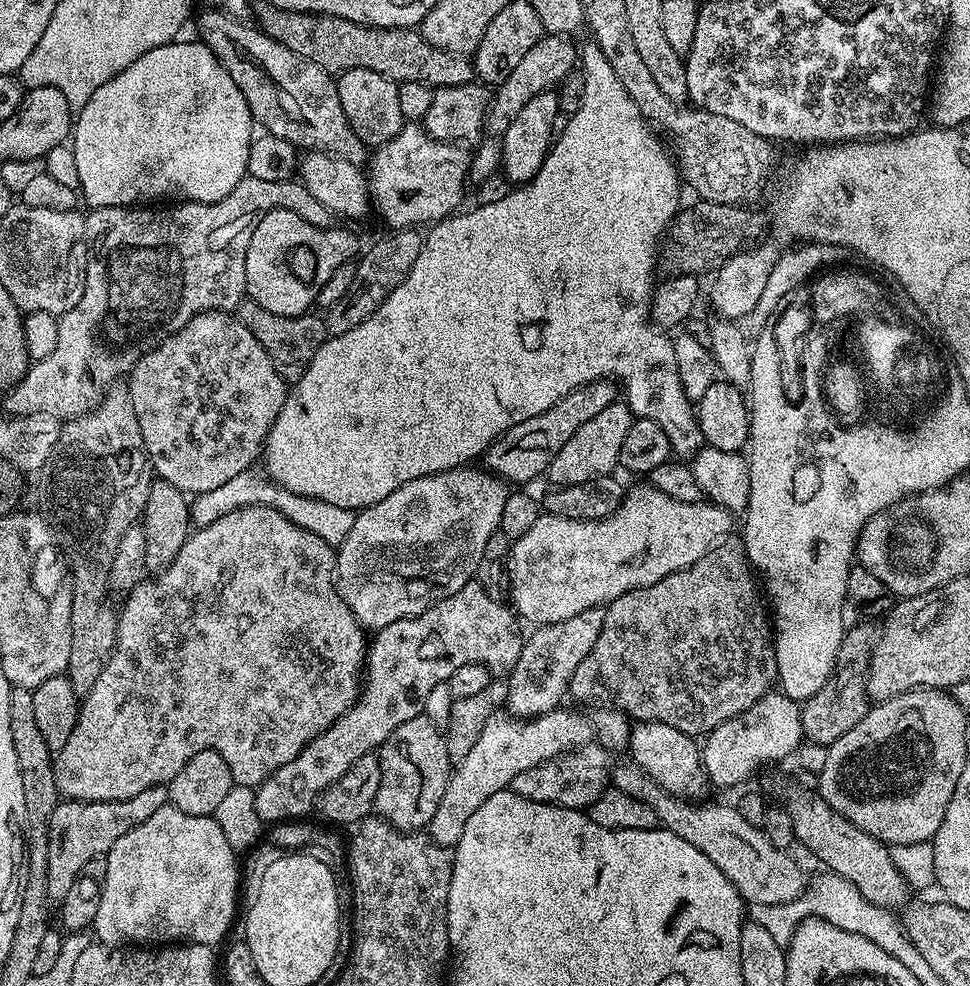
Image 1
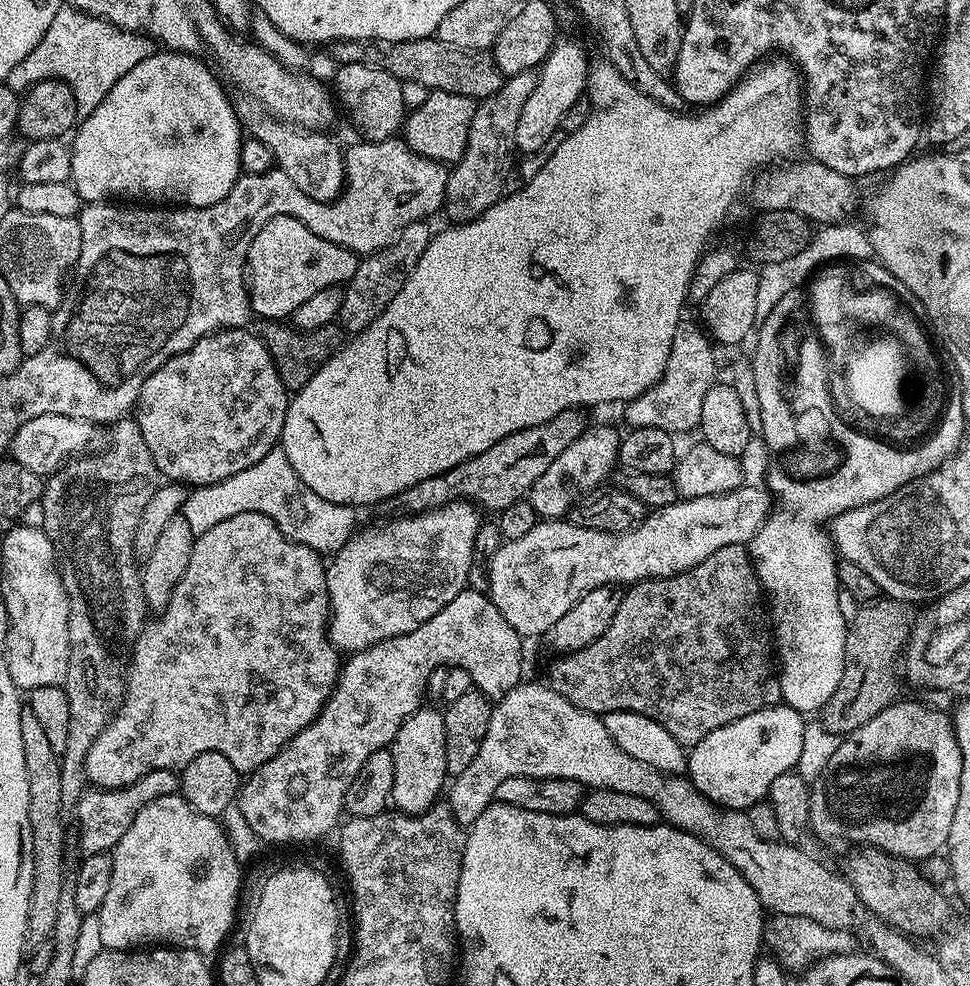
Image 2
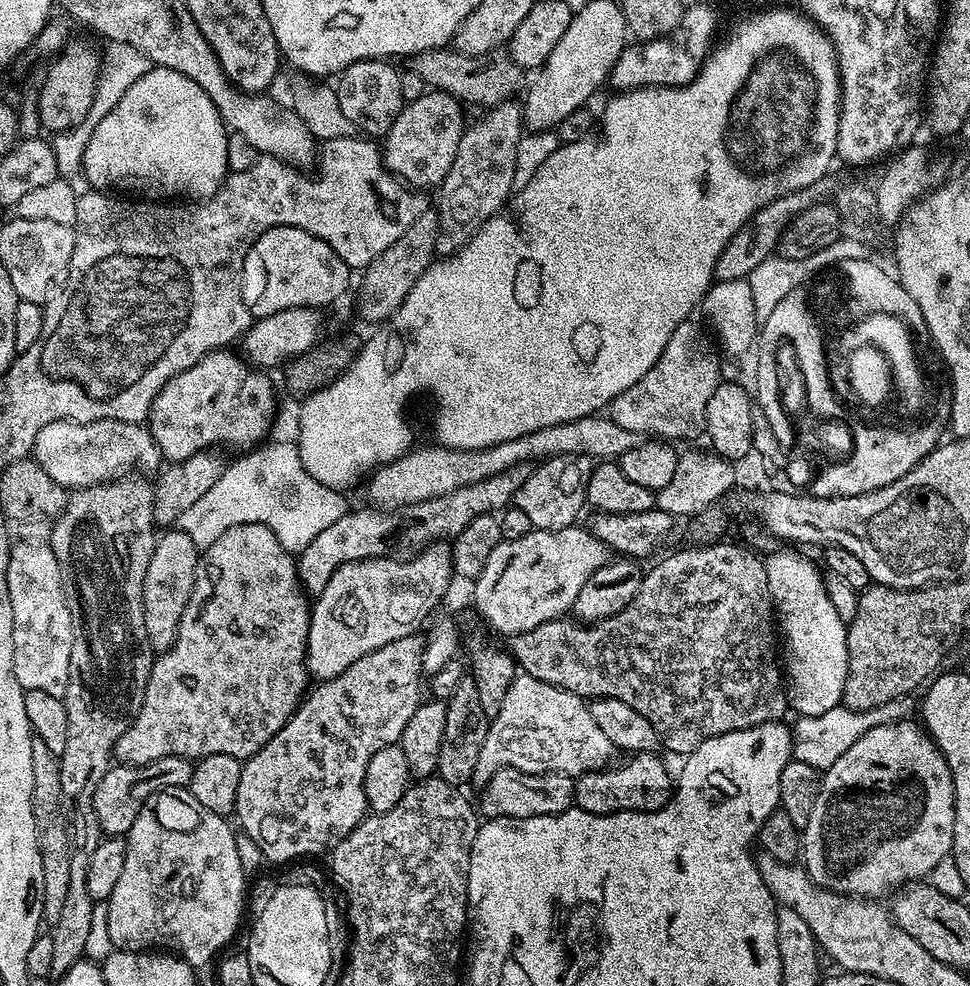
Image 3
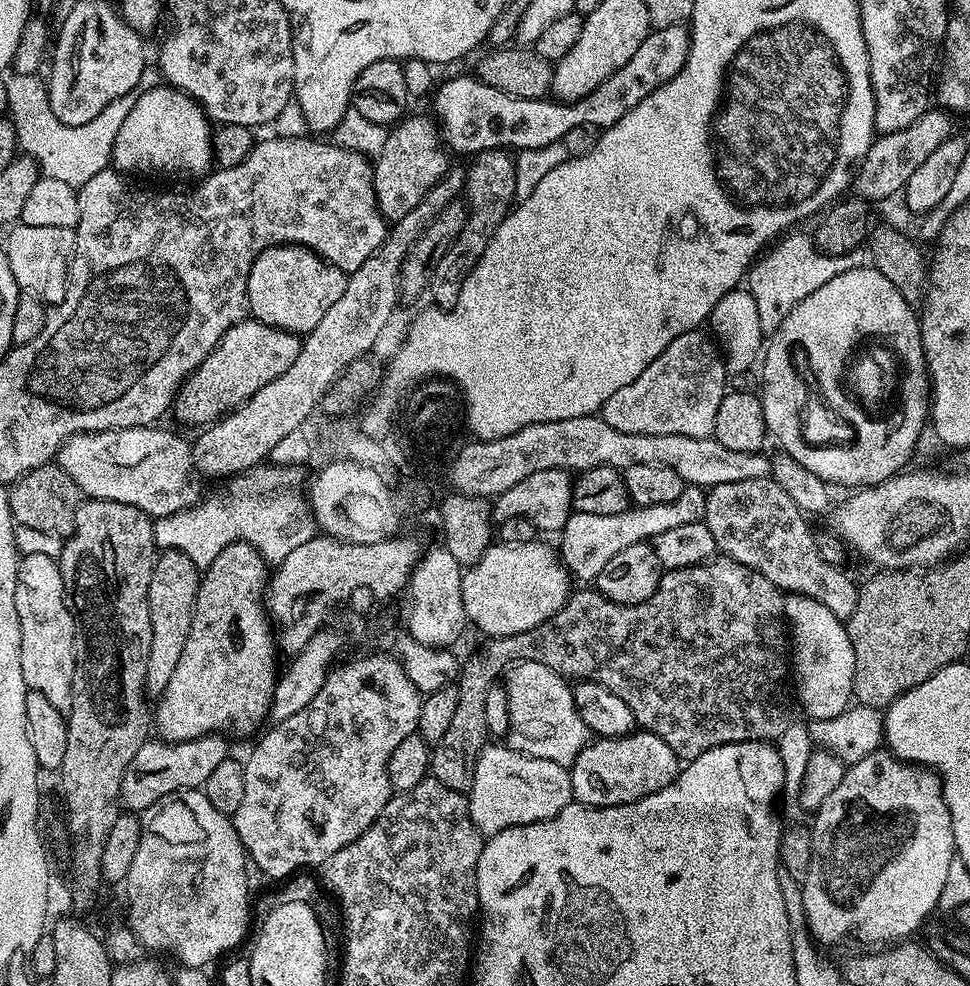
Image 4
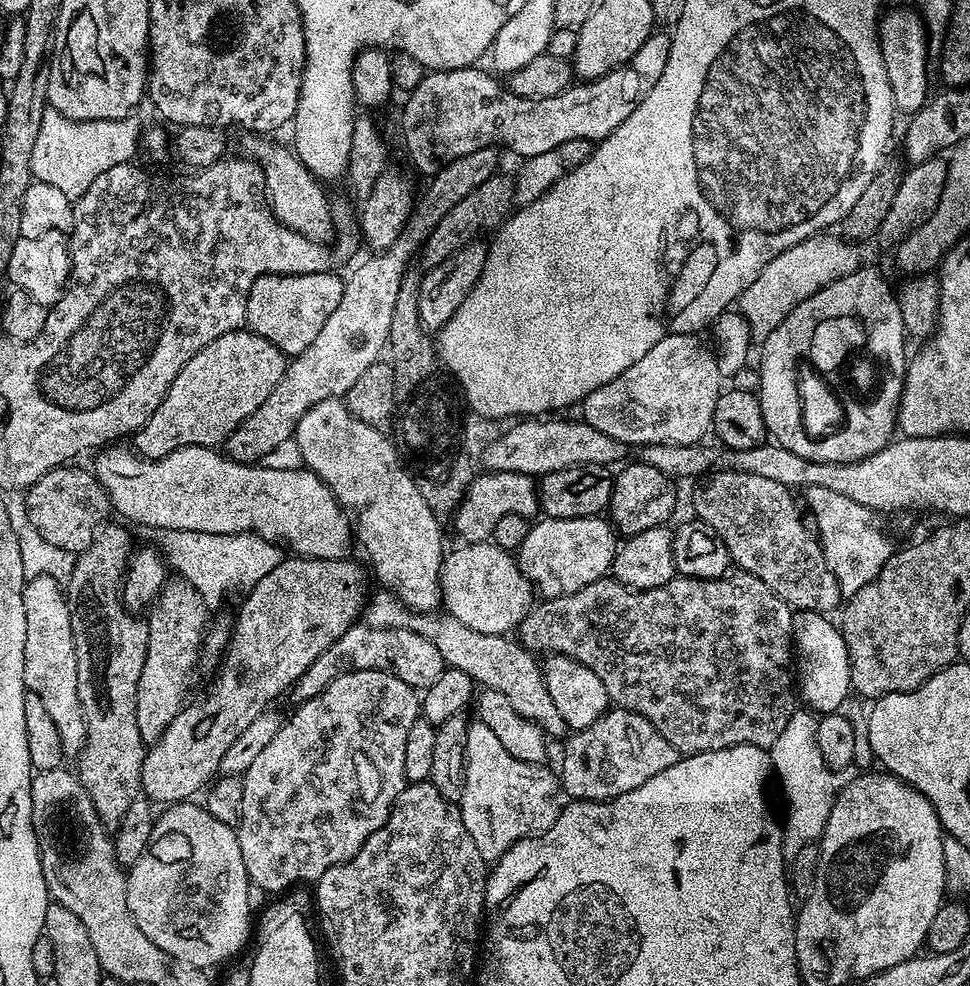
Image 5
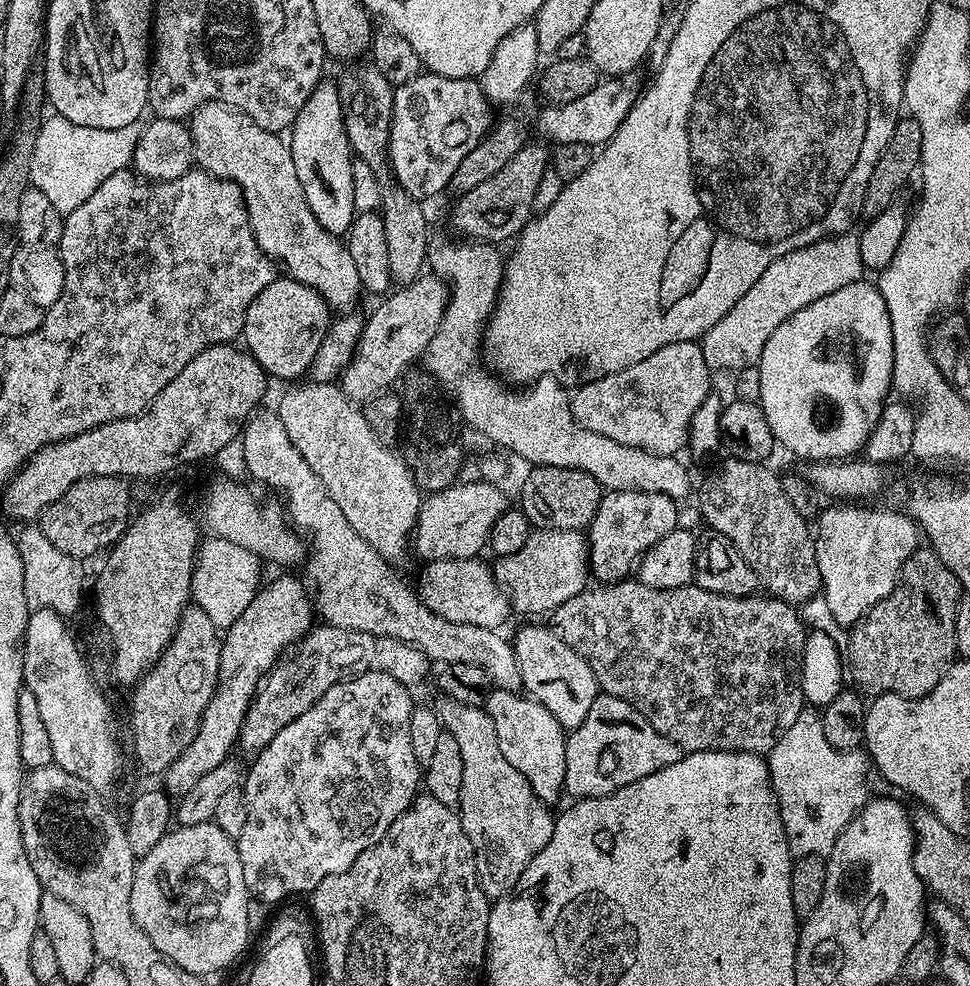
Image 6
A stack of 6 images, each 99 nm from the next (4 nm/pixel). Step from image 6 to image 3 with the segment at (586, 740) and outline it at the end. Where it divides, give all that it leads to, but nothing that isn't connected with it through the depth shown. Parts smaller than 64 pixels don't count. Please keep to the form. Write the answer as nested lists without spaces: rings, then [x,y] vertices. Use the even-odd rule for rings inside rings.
[[[638,752],[624,758],[621,764],[616,762],[598,772],[585,772],[574,784],[576,789],[575,807],[601,816],[615,812],[653,812],[666,806],[674,791],[674,776],[673,773],[668,773],[667,766],[658,757],[656,752]]]

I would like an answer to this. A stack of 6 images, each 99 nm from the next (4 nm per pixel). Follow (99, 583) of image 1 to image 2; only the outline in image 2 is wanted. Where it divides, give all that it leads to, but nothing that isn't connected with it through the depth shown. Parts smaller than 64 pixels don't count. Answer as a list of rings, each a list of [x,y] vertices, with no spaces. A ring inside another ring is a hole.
[[[125,418],[117,420],[111,425],[112,445],[105,452],[100,452],[97,456],[93,454],[80,454],[75,458],[69,459],[60,469],[53,472],[51,476],[44,480],[44,494],[42,503],[44,506],[43,529],[50,538],[50,542],[56,551],[58,561],[58,571],[64,589],[68,595],[68,621],[70,622],[70,662],[66,670],[66,678],[62,685],[66,698],[70,698],[70,727],[66,737],[66,750],[60,758],[62,766],[62,802],[65,809],[75,809],[80,797],[86,791],[86,777],[84,775],[84,759],[86,754],[90,754],[90,746],[94,746],[94,738],[102,734],[102,730],[116,715],[116,709],[120,706],[120,701],[124,698],[124,689],[126,687],[126,677],[128,666],[132,659],[132,647],[136,644],[136,639],[140,636],[140,631],[144,629],[146,623],[146,605],[144,603],[144,591],[140,585],[141,569],[138,567],[138,557],[134,550],[134,530],[138,530],[138,518],[142,518],[142,510],[146,502],[150,502],[154,490],[160,487],[162,477],[160,471],[154,466],[154,458],[150,458],[150,450],[146,447],[146,441],[142,439],[142,430],[138,430],[135,419]]]

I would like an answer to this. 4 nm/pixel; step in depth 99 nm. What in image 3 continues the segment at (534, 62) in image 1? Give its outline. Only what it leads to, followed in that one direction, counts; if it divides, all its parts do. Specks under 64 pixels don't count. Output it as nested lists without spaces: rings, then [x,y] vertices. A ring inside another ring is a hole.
[[[510,99],[491,105],[485,112],[488,113],[481,120],[473,124],[471,121],[465,127],[458,142],[458,154],[454,154],[454,166],[450,166],[450,174],[438,186],[440,237],[436,251],[444,258],[469,244],[481,226],[507,205],[518,184],[516,159],[520,156],[521,105]]]

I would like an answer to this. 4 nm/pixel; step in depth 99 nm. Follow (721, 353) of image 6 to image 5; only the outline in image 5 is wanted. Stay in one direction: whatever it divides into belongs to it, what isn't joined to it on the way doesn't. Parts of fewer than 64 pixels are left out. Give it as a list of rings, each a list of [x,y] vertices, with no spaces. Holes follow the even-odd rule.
[[[817,234],[807,236],[802,242],[782,250],[766,266],[762,266],[762,274],[746,286],[746,290],[740,296],[738,301],[738,311],[746,318],[750,328],[750,334],[753,341],[763,342],[770,338],[774,330],[806,298],[818,294],[830,282],[842,278],[846,274],[854,274],[862,266],[860,252],[855,243],[833,234]]]

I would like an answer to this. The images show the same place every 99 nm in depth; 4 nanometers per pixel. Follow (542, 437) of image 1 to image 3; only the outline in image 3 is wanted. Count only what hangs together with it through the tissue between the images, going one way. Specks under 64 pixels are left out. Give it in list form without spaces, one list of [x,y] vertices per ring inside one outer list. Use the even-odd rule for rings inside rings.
[[[521,466],[511,468],[509,472],[494,474],[477,484],[467,484],[450,494],[435,496],[417,504],[406,504],[402,508],[381,510],[376,506],[367,506],[357,512],[348,510],[338,522],[331,523],[298,553],[296,570],[300,573],[300,583],[305,593],[318,594],[326,582],[330,582],[330,574],[348,562],[393,554],[414,556],[430,544],[445,538],[455,538],[474,518],[496,514],[509,507],[528,474],[529,469]]]

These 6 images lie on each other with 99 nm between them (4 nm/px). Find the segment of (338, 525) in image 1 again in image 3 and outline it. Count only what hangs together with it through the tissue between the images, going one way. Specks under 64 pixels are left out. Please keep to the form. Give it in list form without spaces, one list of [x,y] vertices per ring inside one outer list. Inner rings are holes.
[[[267,441],[232,461],[223,474],[182,514],[179,529],[188,534],[196,547],[205,549],[230,526],[266,526],[287,552],[298,554],[331,523],[348,511],[341,491],[323,486],[302,464],[299,447],[293,442]]]

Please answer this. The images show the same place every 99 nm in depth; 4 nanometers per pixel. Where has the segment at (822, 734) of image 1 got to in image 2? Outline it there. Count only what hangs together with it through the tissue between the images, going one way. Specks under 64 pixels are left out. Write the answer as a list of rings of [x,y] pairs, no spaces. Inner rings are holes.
[[[877,598],[859,605],[853,620],[847,623],[842,682],[838,682],[838,690],[830,694],[830,702],[822,709],[822,725],[826,731],[839,738],[849,736],[897,699],[896,676],[898,680],[898,665],[912,633],[912,608],[911,603],[891,598]]]

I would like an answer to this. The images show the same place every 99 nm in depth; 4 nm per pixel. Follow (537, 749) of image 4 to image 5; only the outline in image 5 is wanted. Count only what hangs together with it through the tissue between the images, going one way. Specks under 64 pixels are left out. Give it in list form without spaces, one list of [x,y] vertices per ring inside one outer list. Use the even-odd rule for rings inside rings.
[[[373,591],[367,597],[362,613],[363,623],[371,628],[409,628],[414,630],[414,634],[422,634],[422,638],[438,646],[438,654],[442,654],[445,665],[470,674],[470,678],[485,689],[506,694],[514,710],[544,729],[549,737],[555,738],[560,731],[565,731],[562,714],[558,714],[558,706],[554,706],[554,698],[550,698],[550,690],[546,690],[541,661],[523,644],[508,636],[478,634],[478,630],[462,626],[458,618],[447,614],[411,612],[392,592],[379,591]]]

